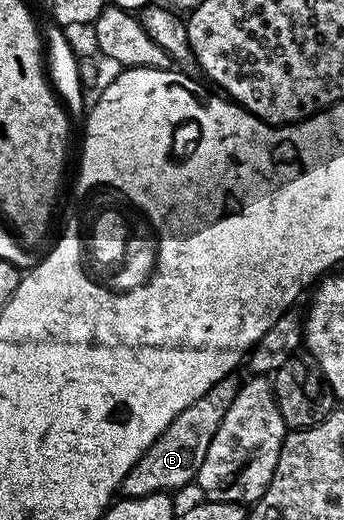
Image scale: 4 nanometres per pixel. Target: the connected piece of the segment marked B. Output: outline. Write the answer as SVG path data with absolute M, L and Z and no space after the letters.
M235 376L225 377L213 384L205 396L197 396L189 408L182 410L169 424L169 428L165 428L165 432L157 436L153 444L149 444L141 460L129 468L121 487L122 497L140 498L150 494L176 492L190 482L192 485L199 477L205 452L209 452L209 444L213 444L213 436L217 436L217 428L221 428L221 420L225 420L225 412L229 412L229 404L233 404L240 385L240 379L235 379Z

